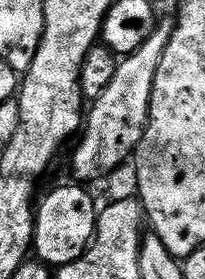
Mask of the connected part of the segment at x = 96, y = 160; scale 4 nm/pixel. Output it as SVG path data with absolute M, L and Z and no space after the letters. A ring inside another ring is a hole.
M157 27L138 47L117 64L114 79L91 102L86 113L86 124L79 138L80 146L72 153L72 173L77 182L100 181L108 177L124 160L131 158L144 139L148 127L148 108L154 87L154 75L158 75L158 63L170 43L171 28Z

